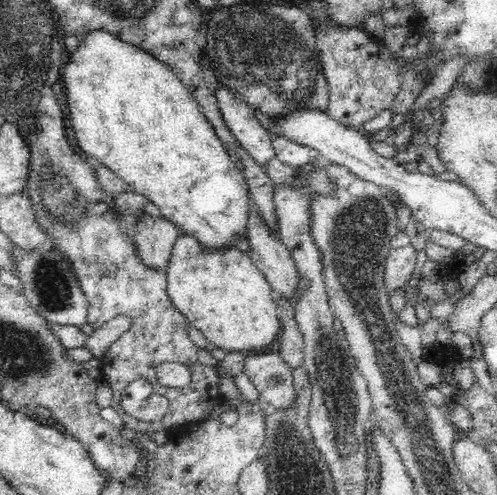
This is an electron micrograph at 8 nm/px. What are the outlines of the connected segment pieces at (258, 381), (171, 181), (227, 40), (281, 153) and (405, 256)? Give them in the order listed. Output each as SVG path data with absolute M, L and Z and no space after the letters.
M279 353L246 356L244 374L256 387L261 399L277 410L285 410L294 405L296 391L293 370Z
M94 30L90 32L81 44L80 49L74 52L72 56L66 58L64 68L64 84L66 86L68 114L70 114L70 123L68 127L74 131L77 142L76 148L80 150L83 156L96 157L102 164L105 164L116 176L120 177L134 191L146 195L150 202L154 203L157 213L173 222L180 228L182 233L198 239L198 243L212 249L233 249L235 248L236 236L246 238L248 228L248 214L250 213L250 204L252 203L248 183L244 178L242 171L234 165L233 159L226 153L225 146L218 138L214 127L206 120L205 114L202 114L198 101L194 95L190 94L188 88L177 77L177 74L163 62L156 60L152 54L144 50L123 42L113 34Z
M240 2L211 10L205 14L202 42L209 45L202 50L202 70L210 70L221 88L238 92L251 109L258 108L272 121L292 110L319 110L327 112L330 91L326 75L316 49L315 30L308 12L295 6L274 5L266 2L254 4Z
M272 135L271 141L277 159L295 169L304 168L306 164L320 160L320 154L316 149L288 139L284 135Z
M412 244L392 249L386 260L384 283L389 297L395 290L404 287L412 278L417 259L417 251Z

